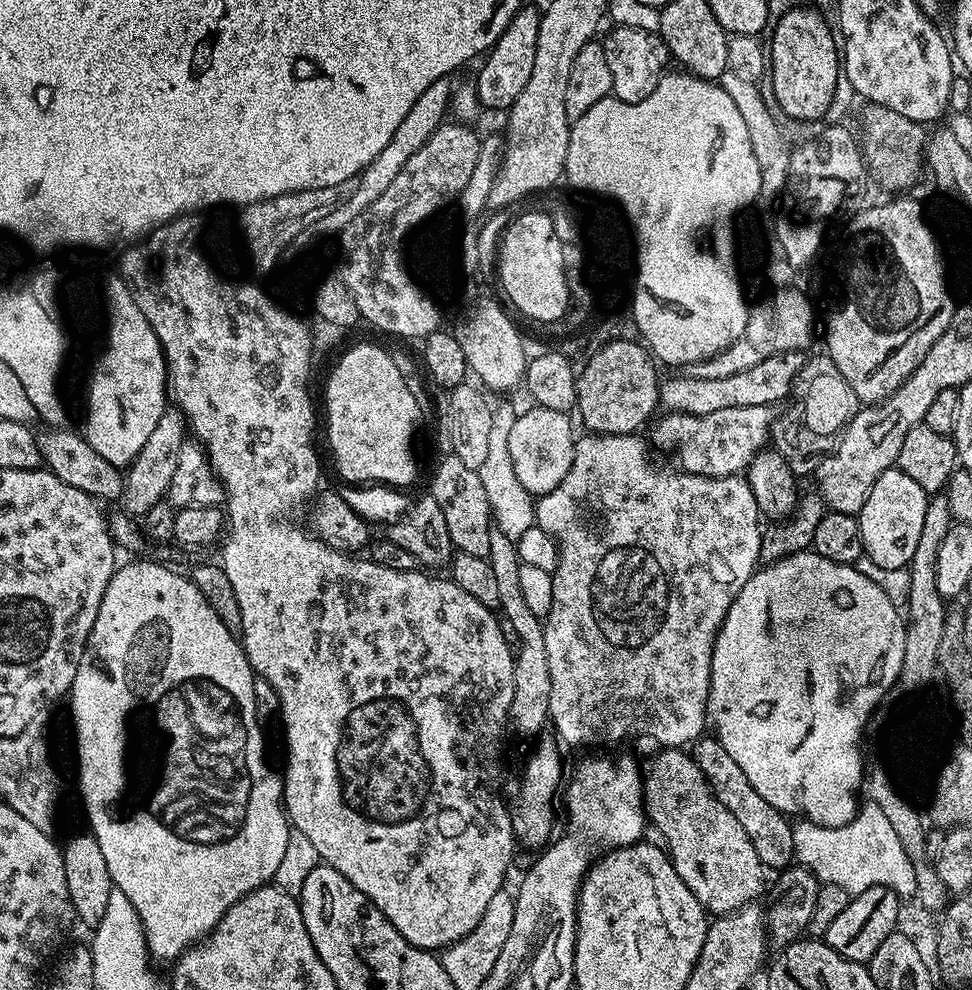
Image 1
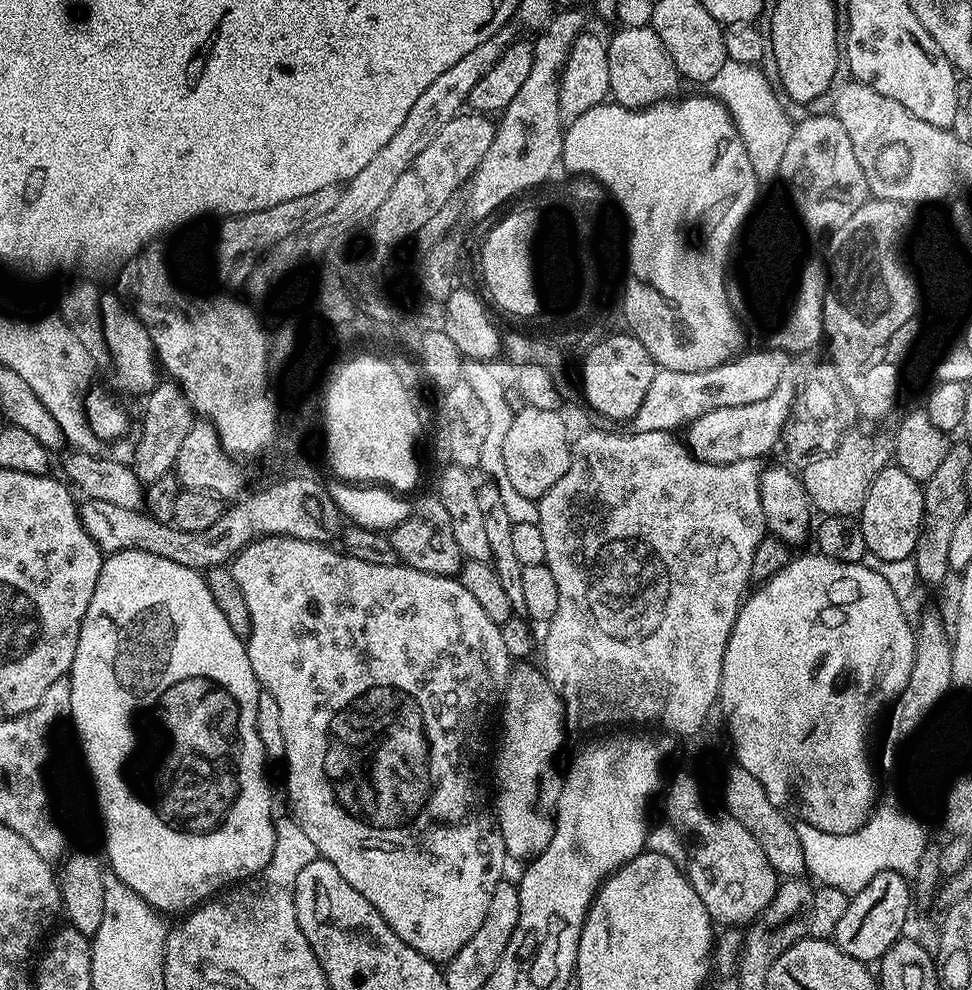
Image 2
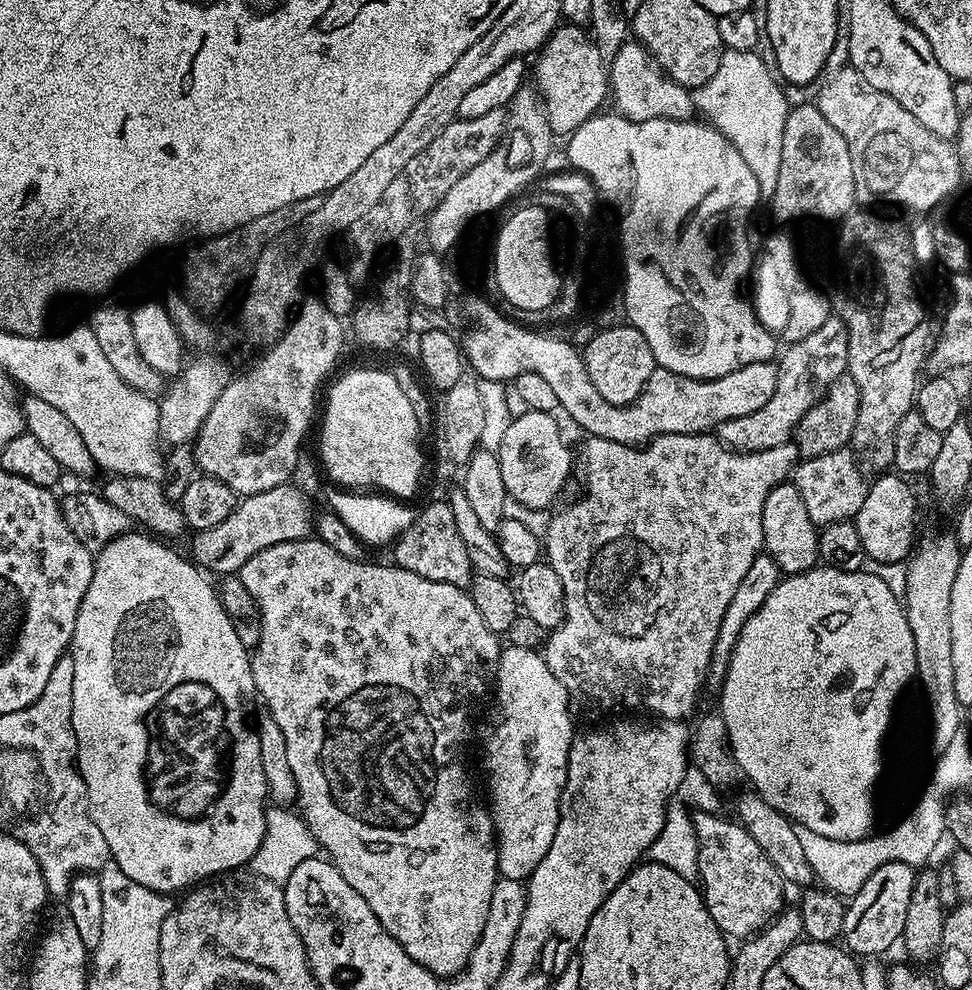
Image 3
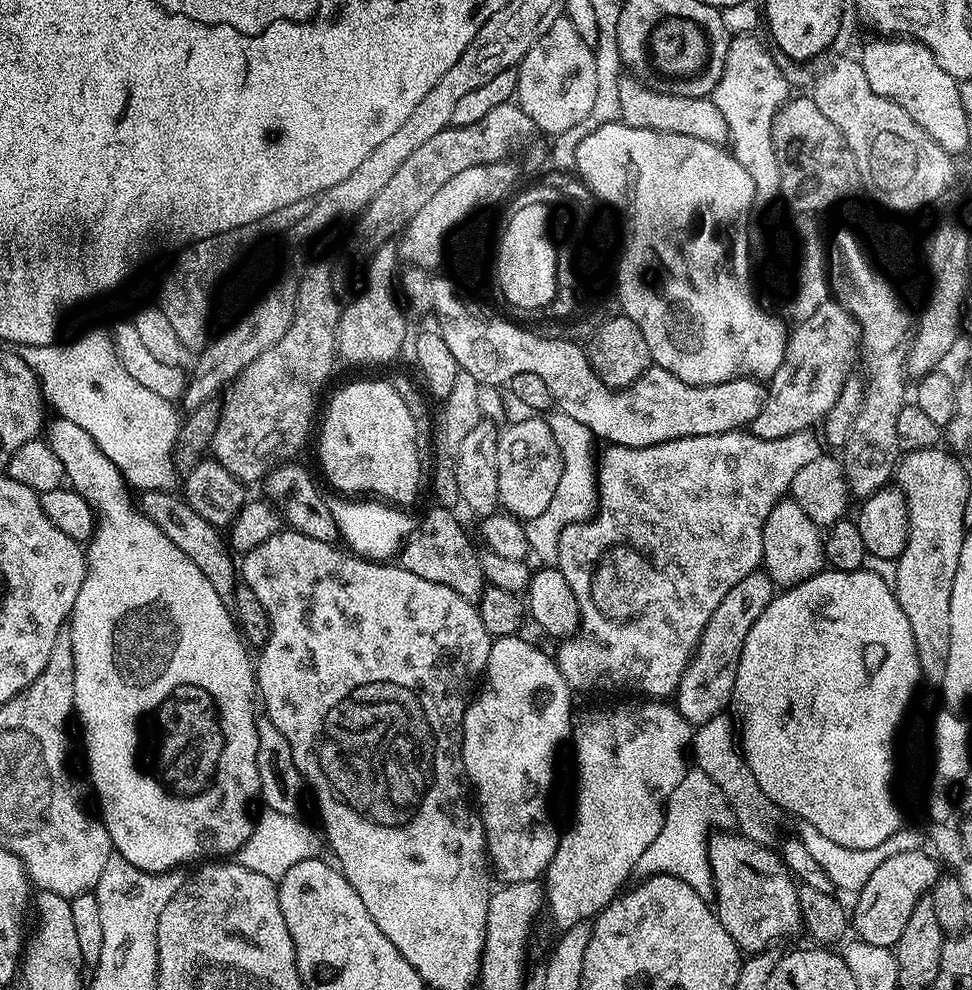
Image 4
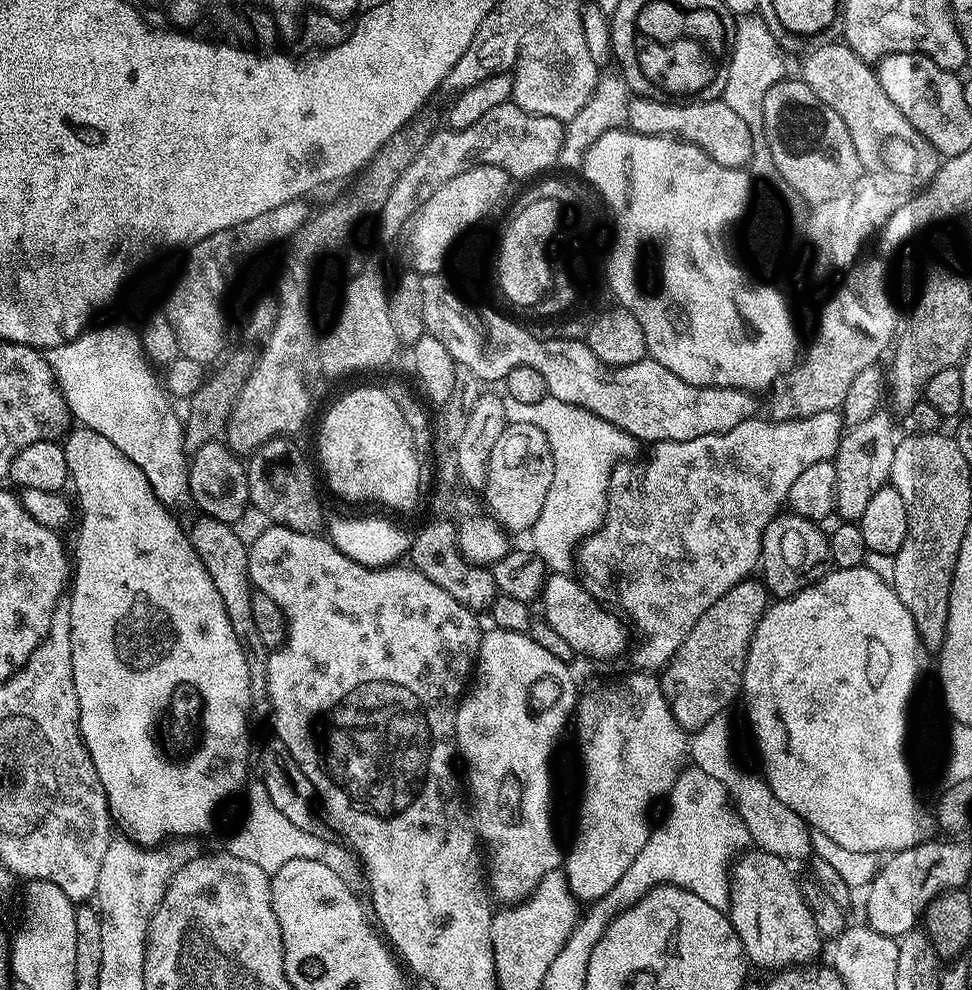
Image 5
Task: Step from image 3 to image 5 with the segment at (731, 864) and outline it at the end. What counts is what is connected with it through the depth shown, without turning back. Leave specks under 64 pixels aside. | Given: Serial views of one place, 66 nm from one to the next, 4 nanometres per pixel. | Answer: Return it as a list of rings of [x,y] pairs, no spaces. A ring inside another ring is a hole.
[[[748,850],[730,869],[730,919],[744,947],[745,957],[755,967],[757,964],[760,968],[783,970],[808,966],[820,952],[822,933],[814,926],[814,914],[804,901],[801,881],[796,881],[788,868],[791,868],[789,861],[782,857]]]

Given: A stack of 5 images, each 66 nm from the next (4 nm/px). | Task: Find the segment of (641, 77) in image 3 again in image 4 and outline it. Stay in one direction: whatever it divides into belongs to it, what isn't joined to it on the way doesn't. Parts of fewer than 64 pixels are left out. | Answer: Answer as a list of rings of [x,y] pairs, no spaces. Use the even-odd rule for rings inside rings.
[[[633,76],[623,77],[619,82],[619,90],[622,107],[621,123],[633,126],[634,129],[654,129],[659,132],[686,134],[721,146],[729,143],[726,119],[711,98],[659,92]]]

